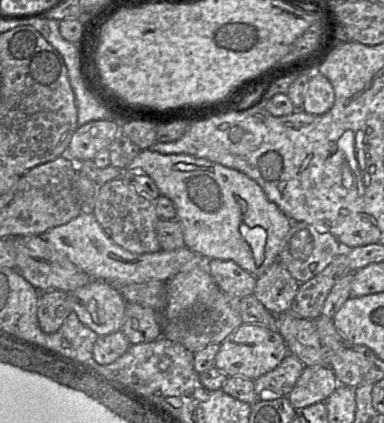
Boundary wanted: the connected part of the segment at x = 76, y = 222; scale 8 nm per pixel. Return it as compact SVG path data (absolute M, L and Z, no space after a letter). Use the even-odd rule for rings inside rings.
M91 210L48 230L43 237L93 280L104 280L115 287L140 284L150 280L167 282L181 271L199 266L199 256L186 246L174 251L136 254L117 245L103 230Z

